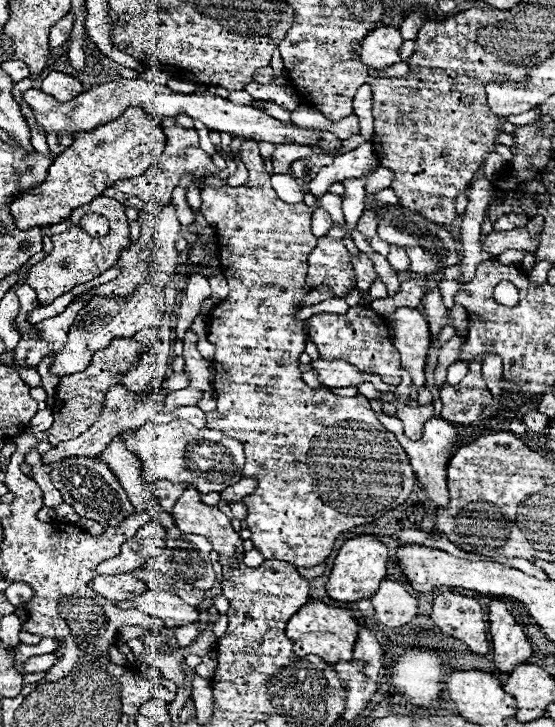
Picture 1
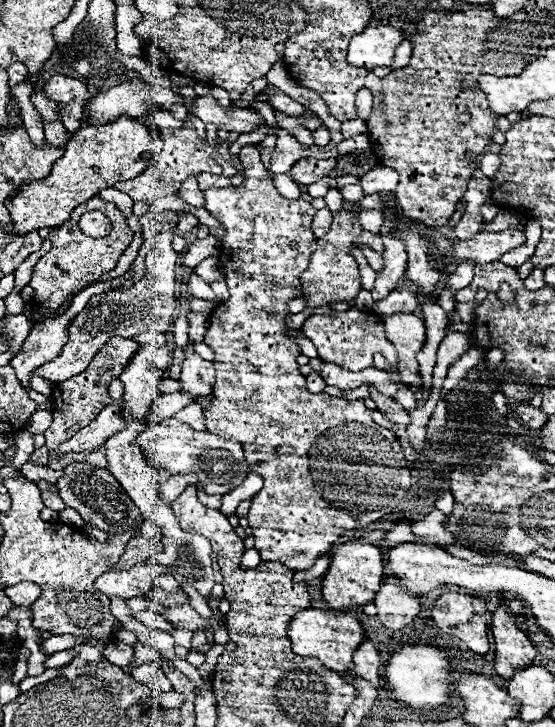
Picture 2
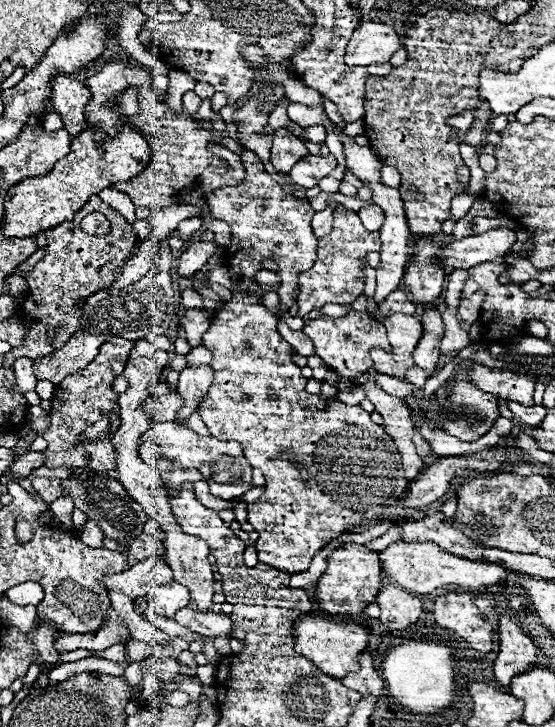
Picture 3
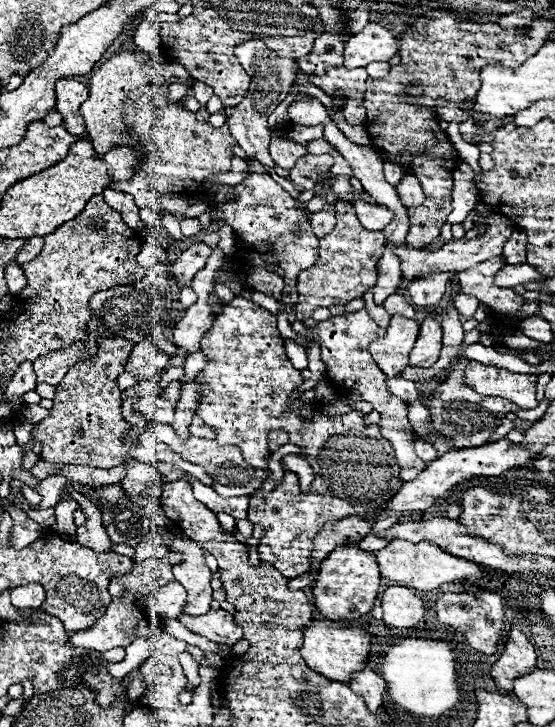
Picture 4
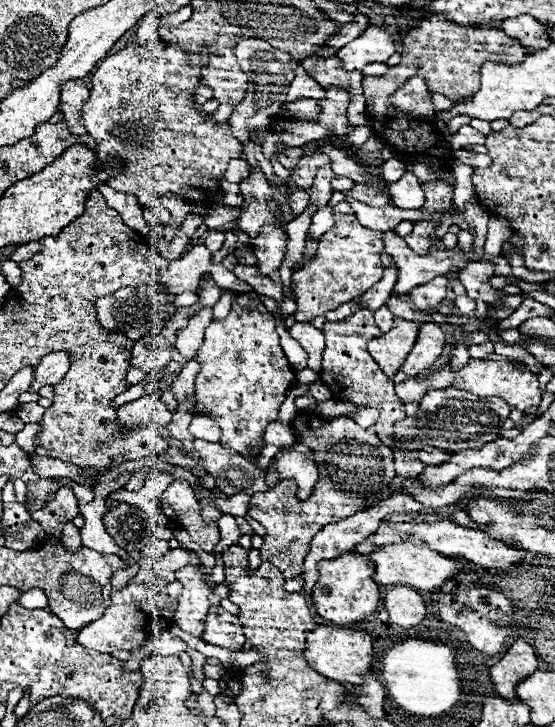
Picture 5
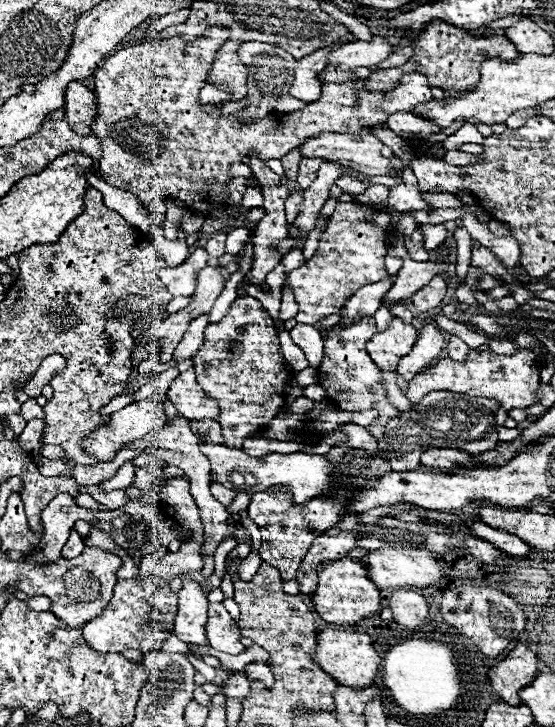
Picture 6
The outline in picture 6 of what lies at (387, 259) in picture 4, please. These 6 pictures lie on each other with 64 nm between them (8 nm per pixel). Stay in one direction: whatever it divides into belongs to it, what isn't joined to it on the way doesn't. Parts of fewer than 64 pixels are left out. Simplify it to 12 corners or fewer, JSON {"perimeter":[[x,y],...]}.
{"perimeter":[[394,278],[354,292],[344,304],[340,324],[372,316],[382,306],[382,296]]}

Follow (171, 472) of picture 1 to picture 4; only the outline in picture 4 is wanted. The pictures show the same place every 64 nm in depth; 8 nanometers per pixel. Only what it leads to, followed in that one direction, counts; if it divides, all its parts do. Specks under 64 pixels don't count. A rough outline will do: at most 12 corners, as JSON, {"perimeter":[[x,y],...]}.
{"perimeter":[[150,424],[160,442],[212,476],[222,498],[262,486],[238,446],[180,438],[170,424]]}

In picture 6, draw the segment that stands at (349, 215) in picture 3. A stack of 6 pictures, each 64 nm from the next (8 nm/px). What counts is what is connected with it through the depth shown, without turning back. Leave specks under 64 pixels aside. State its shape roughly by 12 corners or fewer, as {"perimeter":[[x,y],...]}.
{"perimeter":[[338,202],[316,254],[288,276],[316,324],[388,276],[388,230]]}

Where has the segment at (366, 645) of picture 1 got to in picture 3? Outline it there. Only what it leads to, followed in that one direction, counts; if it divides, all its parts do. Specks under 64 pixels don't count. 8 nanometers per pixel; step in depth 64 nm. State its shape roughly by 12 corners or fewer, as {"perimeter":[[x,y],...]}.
{"perimeter":[[372,650],[360,654],[356,672],[342,678],[360,694],[380,696],[384,682],[374,668]]}

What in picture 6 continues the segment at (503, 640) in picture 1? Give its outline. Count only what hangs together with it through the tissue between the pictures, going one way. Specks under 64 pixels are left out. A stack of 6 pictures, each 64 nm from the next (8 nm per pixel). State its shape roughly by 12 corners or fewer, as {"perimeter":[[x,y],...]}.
{"perimeter":[[520,642],[488,672],[506,704],[536,674],[536,654]]}

